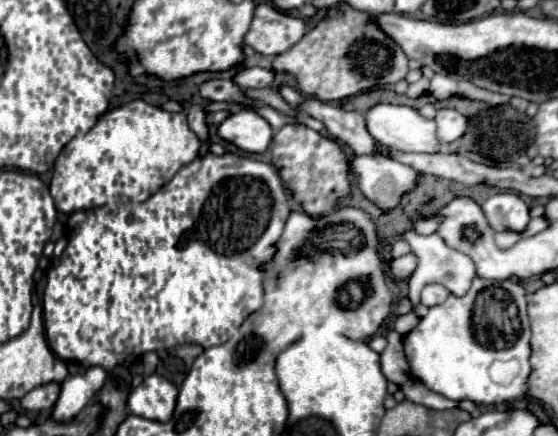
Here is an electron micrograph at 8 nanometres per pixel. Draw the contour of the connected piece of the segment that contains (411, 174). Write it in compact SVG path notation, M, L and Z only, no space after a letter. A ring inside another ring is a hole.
M354 155L348 171L354 177L354 185L384 211L394 209L418 177L412 167L382 155Z

